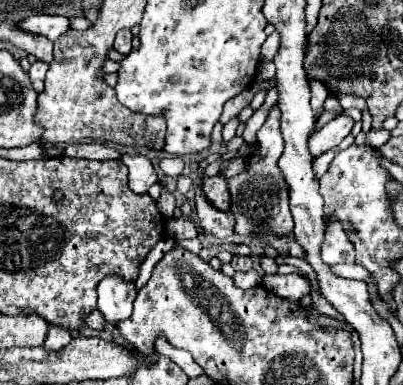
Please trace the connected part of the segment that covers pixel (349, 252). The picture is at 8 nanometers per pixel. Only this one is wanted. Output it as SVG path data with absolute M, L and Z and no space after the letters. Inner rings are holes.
M339 222L327 226L327 236L321 246L321 258L325 264L353 264L355 262L353 244L349 242Z

